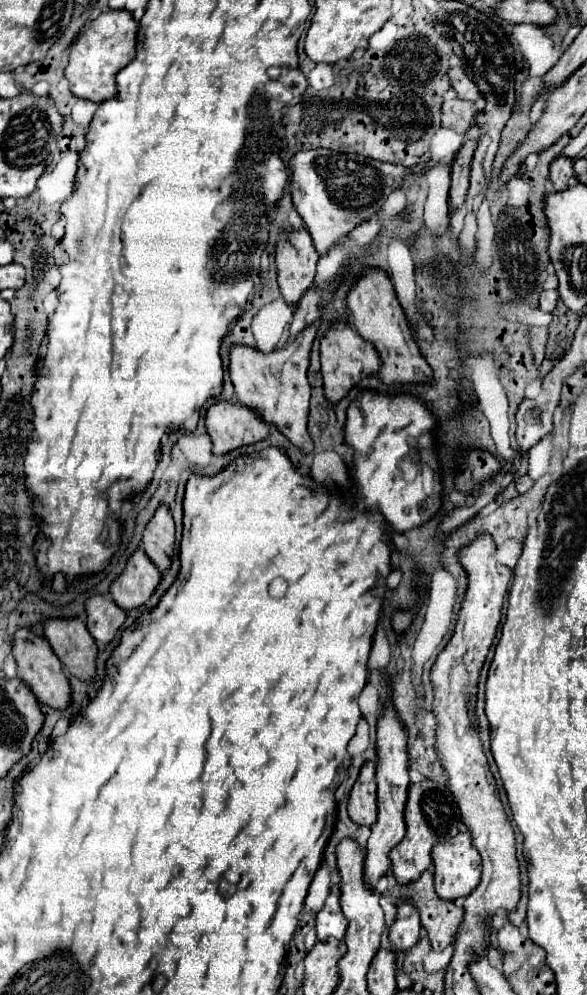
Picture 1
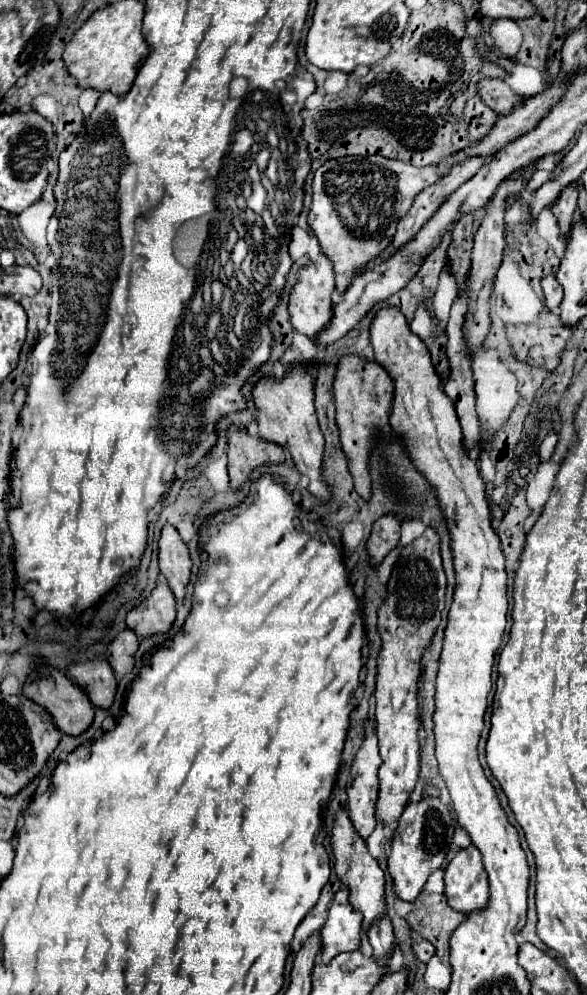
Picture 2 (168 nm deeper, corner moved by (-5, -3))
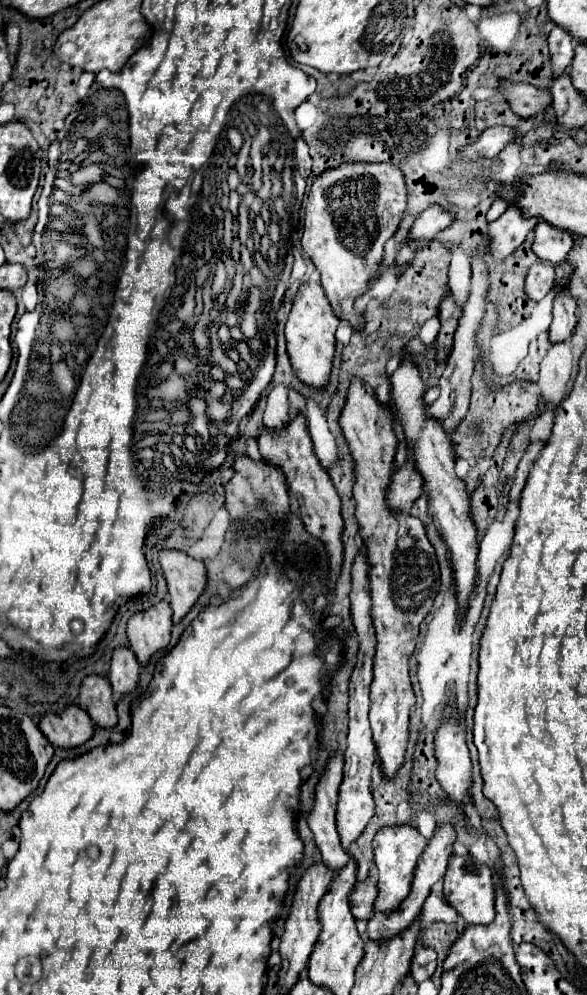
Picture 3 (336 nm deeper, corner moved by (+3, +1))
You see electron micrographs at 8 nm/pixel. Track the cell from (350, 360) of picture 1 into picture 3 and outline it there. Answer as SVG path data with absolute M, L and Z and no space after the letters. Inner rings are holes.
M352 380L352 384L348 386L348 400L340 414L340 428L354 458L356 518L360 522L360 534L366 544L370 562L370 616L376 630L374 680L370 686L370 724L374 732L380 770L386 778L394 778L404 764L410 710L416 704L408 674L408 660L416 648L420 624L430 612L432 602L438 594L440 570L434 548L426 538L424 524L414 516L390 512L384 504L392 474L390 464L398 448L398 438L392 430L390 408L382 404L374 392L368 392L368 388L360 384L360 380Z

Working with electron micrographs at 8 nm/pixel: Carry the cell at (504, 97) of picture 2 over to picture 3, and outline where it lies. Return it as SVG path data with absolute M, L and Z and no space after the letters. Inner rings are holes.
M502 80L498 90L508 100L512 112L516 112L516 116L520 116L520 118L536 116L540 110L544 110L546 106L552 104L550 94L546 90L532 86L532 84Z

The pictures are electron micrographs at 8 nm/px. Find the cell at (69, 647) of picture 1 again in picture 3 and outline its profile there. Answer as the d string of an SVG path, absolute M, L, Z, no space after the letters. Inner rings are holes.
M96 674L86 676L80 684L78 702L88 712L94 724L102 728L116 726L118 718L116 718L116 708L112 698L112 686L104 676L96 676Z

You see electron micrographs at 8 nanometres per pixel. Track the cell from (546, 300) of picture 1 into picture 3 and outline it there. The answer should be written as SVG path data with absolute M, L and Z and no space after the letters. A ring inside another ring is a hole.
M534 264L530 266L526 274L526 294L532 300L542 300L556 284L556 272L554 266L544 266L544 264Z

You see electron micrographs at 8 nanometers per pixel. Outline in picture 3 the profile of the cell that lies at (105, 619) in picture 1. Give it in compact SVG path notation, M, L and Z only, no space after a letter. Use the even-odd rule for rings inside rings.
M128 646L114 648L110 660L110 674L108 674L114 694L122 696L126 692L132 692L138 684L138 674L140 674L140 664L134 652Z

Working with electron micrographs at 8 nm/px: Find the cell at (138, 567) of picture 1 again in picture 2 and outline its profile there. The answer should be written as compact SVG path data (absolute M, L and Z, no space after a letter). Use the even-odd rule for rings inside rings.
M158 582L152 596L128 612L126 624L140 638L166 634L176 620L176 600L166 582Z

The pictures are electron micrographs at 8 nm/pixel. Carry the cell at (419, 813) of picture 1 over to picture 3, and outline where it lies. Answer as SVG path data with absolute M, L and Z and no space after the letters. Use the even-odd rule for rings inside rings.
M408 824L384 826L376 834L376 838L374 838L374 860L376 860L380 880L378 880L378 898L376 898L374 906L376 906L378 912L390 912L390 910L398 908L398 904L410 894L414 870L418 866L420 856L426 850L426 846L428 846L428 838L424 838L418 832L418 828L412 828Z

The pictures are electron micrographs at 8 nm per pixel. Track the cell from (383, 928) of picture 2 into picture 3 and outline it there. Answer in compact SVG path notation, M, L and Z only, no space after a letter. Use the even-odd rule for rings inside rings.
M372 880L358 882L352 896L350 896L354 918L370 918L374 914L376 896L378 896L378 888Z

